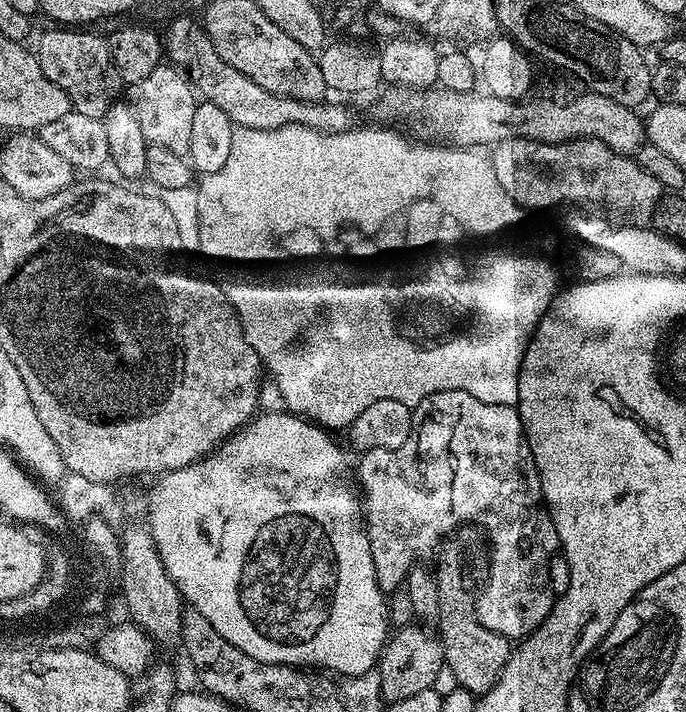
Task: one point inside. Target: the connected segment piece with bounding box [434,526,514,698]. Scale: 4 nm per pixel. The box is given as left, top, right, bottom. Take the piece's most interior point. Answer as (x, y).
(477, 656)

